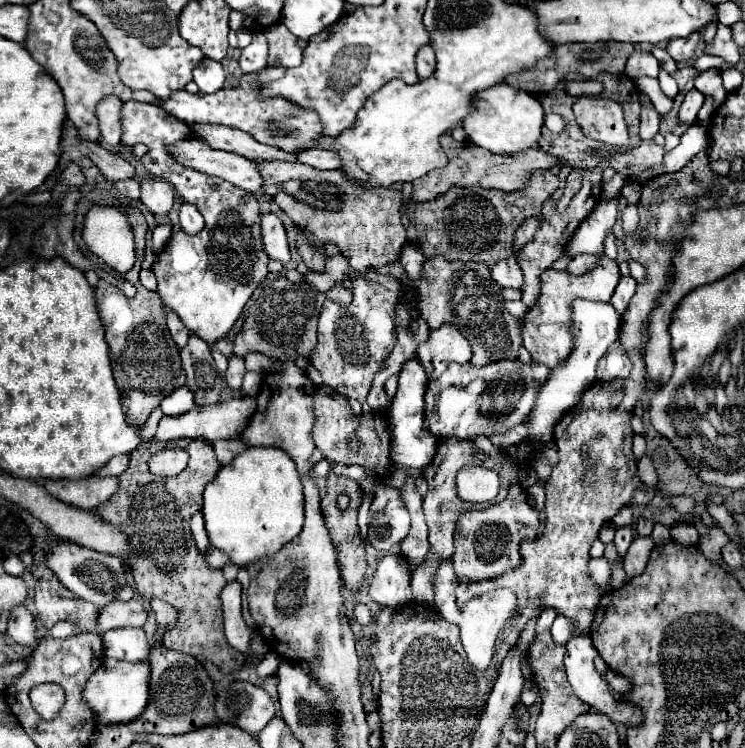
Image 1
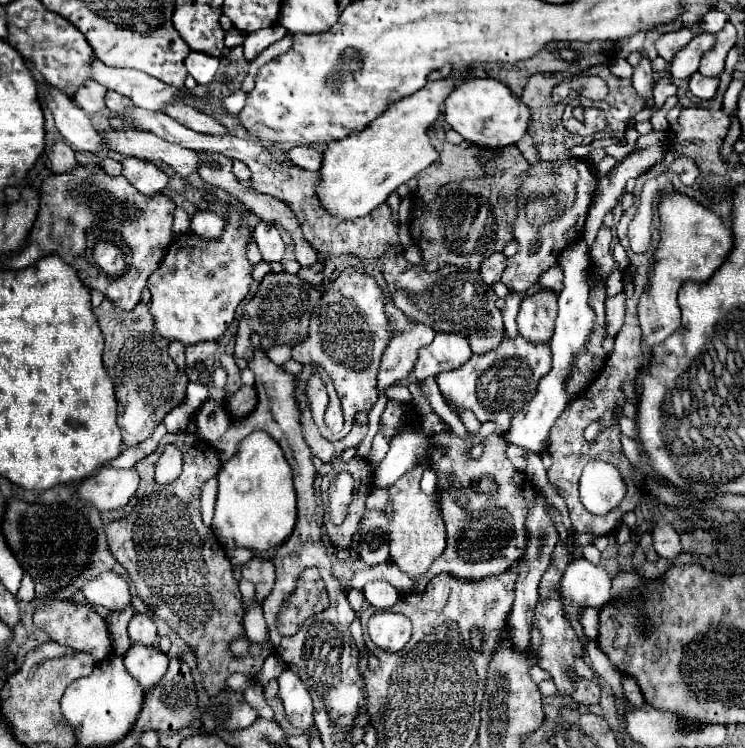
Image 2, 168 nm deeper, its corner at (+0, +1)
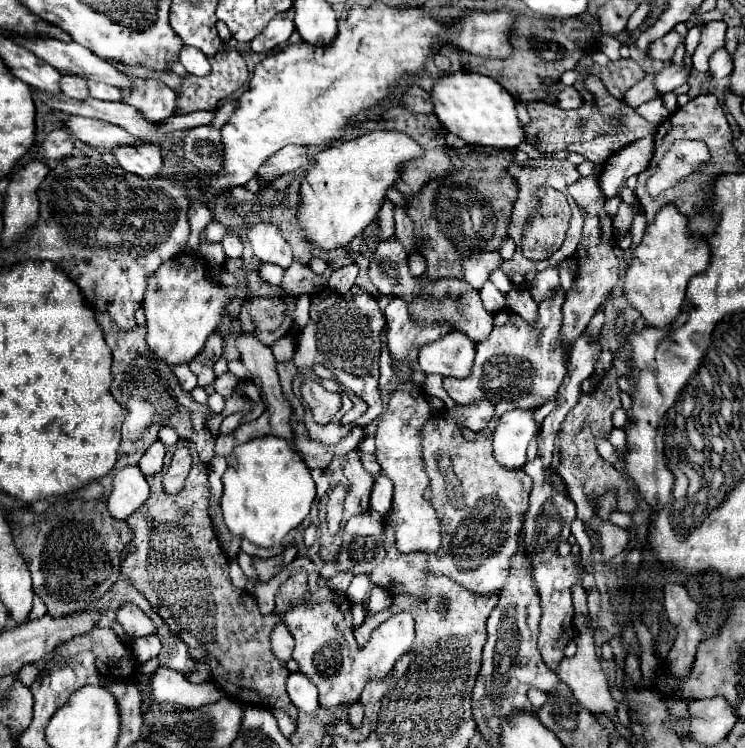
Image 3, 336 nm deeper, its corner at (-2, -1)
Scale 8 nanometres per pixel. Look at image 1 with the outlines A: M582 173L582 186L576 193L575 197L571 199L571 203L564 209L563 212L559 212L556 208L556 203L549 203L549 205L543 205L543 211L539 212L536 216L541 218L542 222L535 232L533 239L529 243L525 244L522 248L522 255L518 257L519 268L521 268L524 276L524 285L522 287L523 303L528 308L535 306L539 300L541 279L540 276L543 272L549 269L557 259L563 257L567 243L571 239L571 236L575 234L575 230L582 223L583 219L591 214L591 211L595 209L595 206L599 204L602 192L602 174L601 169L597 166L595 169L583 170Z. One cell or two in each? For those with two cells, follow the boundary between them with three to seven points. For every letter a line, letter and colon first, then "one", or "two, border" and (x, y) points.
A: one

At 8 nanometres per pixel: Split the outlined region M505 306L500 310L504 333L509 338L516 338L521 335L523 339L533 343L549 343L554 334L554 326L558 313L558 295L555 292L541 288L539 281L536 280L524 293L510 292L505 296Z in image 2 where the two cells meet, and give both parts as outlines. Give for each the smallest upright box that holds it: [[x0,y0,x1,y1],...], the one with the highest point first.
[[500,280,543,338],[517,289,558,343]]

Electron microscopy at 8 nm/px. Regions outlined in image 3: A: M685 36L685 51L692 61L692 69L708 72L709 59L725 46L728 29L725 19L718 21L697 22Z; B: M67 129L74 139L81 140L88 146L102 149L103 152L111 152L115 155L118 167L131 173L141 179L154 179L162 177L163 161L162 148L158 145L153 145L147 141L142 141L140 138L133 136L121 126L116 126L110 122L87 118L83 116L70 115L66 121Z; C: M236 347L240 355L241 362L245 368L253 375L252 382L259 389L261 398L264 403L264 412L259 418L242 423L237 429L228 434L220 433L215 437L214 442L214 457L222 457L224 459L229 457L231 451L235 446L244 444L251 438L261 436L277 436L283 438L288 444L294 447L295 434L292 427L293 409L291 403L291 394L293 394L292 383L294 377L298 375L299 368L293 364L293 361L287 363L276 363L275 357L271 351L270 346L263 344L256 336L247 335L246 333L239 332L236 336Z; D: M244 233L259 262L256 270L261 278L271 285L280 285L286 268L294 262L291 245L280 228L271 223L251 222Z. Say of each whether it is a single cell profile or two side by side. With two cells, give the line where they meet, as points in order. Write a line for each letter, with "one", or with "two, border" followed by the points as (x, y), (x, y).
A: two, border (705, 24), (702, 28), (700, 40), (690, 57)
B: two, border (143, 143), (136, 146), (121, 145), (110, 151)
C: two, border (276, 363), (275, 371), (281, 389), (289, 398)
D: two, border (259, 263), (275, 263), (285, 269)

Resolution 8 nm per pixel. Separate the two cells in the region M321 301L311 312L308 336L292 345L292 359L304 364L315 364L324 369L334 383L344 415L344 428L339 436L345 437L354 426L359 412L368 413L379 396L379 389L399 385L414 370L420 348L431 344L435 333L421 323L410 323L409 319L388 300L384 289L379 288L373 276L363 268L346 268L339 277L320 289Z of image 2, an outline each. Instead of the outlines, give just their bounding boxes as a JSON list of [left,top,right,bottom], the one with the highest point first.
[[292,268,392,437],[378,300,436,389]]

